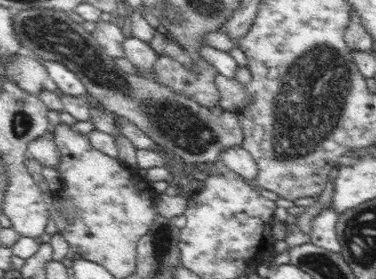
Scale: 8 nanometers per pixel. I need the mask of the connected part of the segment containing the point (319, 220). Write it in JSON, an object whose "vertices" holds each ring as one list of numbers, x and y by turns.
{"vertices":[[333,206,321,210,315,218,312,219,310,242,323,247,328,252,341,254,340,245,336,238,336,224,339,215,333,209]]}

